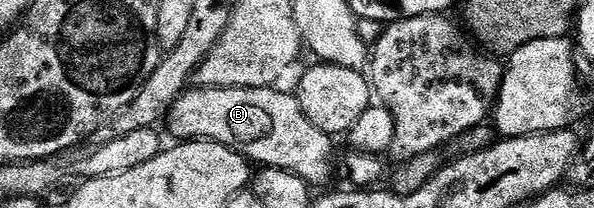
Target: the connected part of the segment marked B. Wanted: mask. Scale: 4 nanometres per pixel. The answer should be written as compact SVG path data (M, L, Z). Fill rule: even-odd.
M191 87L184 91L171 106L165 126L180 142L192 139L216 141L237 151L256 166L277 167L305 179L312 187L327 185L335 173L335 145L332 134L321 131L305 115L294 92L282 93L279 87L263 89L210 89Z

